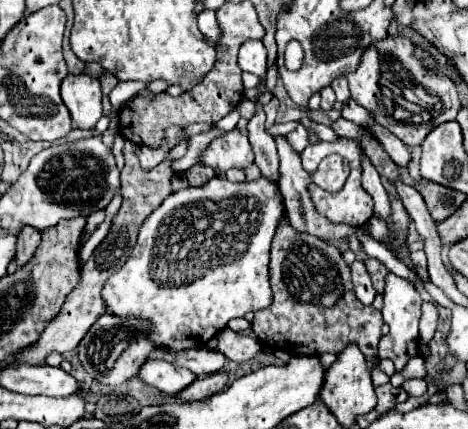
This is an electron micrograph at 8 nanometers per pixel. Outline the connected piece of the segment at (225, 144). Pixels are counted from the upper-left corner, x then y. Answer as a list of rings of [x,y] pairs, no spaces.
[[[234,129],[222,137],[216,137],[204,151],[200,163],[220,169],[220,173],[226,173],[232,167],[236,169],[250,167],[254,163],[254,153],[248,139]]]

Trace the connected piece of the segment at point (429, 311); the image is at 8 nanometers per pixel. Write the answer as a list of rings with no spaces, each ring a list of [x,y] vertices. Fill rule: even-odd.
[[[432,303],[422,305],[422,319],[420,319],[420,339],[426,341],[426,345],[432,341],[438,321],[438,309]]]

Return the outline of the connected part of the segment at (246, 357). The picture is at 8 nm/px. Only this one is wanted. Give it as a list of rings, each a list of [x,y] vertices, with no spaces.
[[[224,329],[220,335],[220,345],[218,345],[218,351],[234,361],[234,363],[244,363],[244,361],[250,361],[260,349],[262,349],[262,343],[256,339],[256,337],[246,337],[246,335],[238,335],[234,333],[232,329]]]

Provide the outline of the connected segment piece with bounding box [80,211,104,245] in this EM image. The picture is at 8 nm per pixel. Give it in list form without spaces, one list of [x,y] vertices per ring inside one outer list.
[[[100,211],[100,213],[92,213],[90,217],[88,217],[88,221],[86,221],[86,229],[84,229],[84,235],[82,235],[82,245],[88,241],[88,237],[94,233],[94,229],[100,225],[104,221],[104,211]]]

